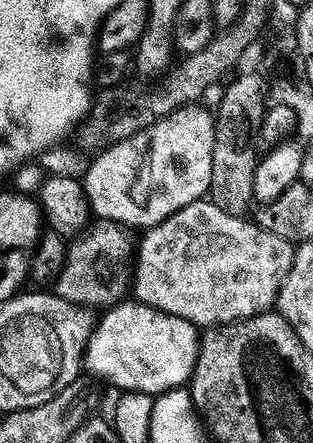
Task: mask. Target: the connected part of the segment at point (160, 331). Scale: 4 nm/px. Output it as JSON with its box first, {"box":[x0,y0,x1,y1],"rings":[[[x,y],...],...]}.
{"box":[85,301,201,397],"rings":[[[125,301],[107,310],[99,320],[85,350],[85,368],[116,385],[121,392],[159,397],[181,390],[191,382],[200,357],[201,340],[199,328],[191,322],[136,301]]]}

